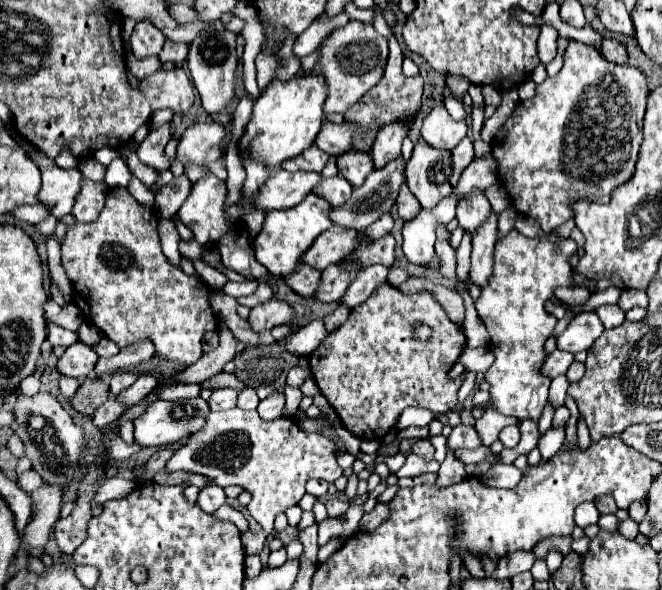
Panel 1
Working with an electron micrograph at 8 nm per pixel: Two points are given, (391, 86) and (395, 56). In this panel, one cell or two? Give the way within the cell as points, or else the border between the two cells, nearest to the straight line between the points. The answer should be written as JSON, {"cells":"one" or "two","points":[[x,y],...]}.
{"cells":"one","points":[[393,71]]}

